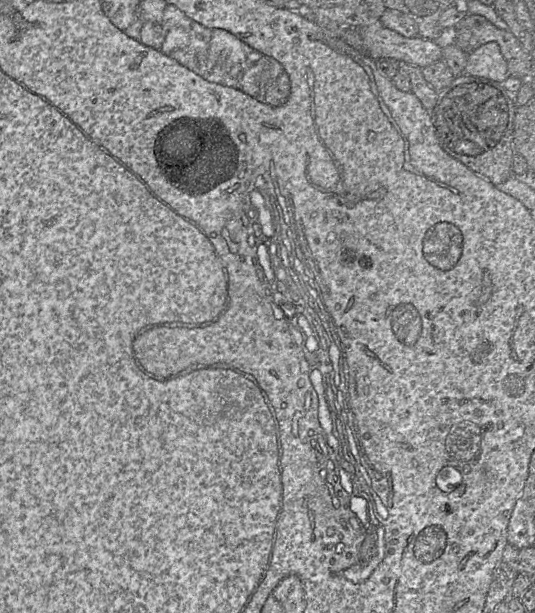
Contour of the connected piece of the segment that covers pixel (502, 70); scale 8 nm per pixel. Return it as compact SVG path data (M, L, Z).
M487 43L469 54L464 74L485 78L499 84L510 76L507 62L497 43Z

